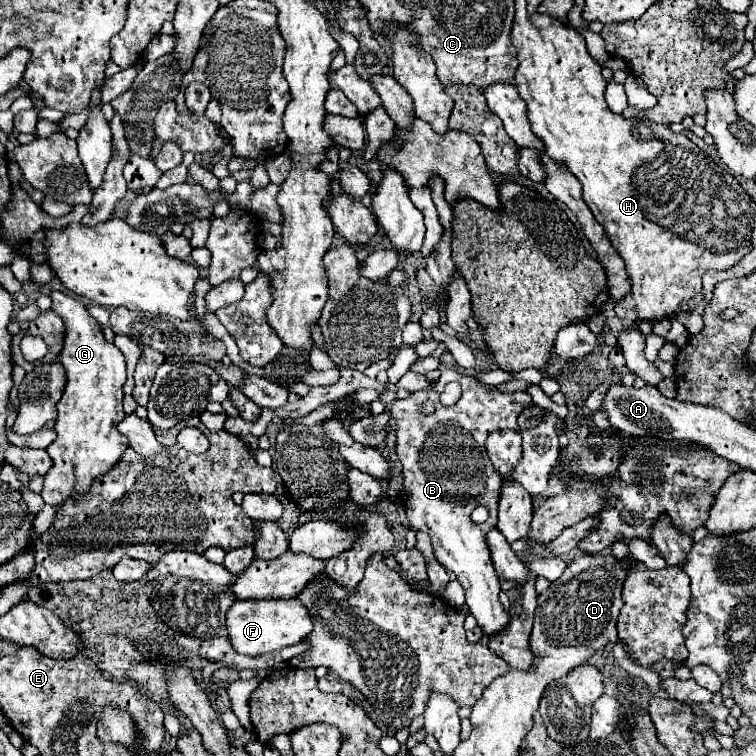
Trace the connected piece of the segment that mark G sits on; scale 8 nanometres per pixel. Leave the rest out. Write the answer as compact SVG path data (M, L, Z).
M51 290L49 298L53 300L51 310L59 314L65 324L63 350L59 352L57 362L65 368L67 384L61 400L57 402L57 438L47 448L53 466L45 474L41 496L45 504L61 506L61 502L71 494L87 492L93 478L111 470L129 446L127 438L117 432L117 422L125 416L121 392L121 386L125 384L125 358L113 342L105 340L101 324L89 314L83 302L59 290Z

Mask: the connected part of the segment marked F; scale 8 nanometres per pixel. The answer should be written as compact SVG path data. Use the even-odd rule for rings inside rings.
M269 598L269 600L251 600L251 602L233 602L227 610L227 632L235 652L257 656L275 652L285 646L299 644L311 632L311 618L307 608L297 598Z

